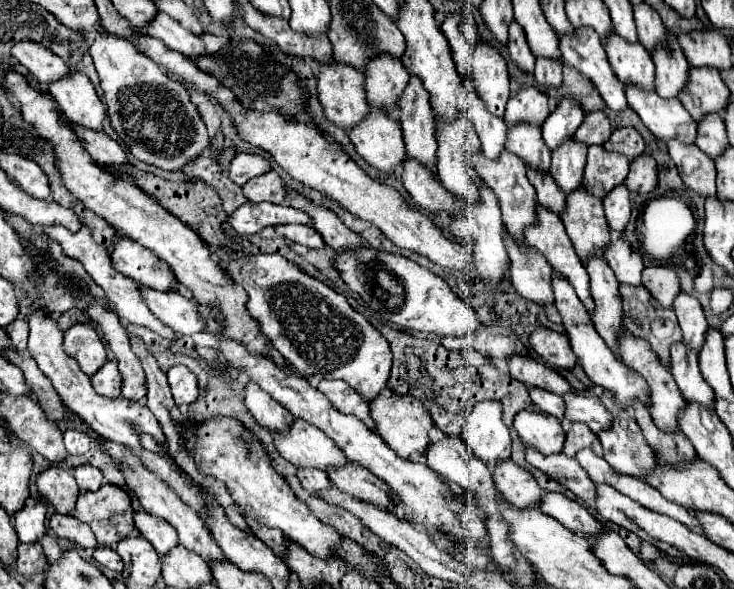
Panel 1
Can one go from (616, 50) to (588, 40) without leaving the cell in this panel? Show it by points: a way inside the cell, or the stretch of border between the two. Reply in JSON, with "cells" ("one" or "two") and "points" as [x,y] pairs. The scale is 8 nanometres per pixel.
{"cells":"two","points":[[604,43],[603,46],[606,50],[607,60],[610,62],[615,76],[618,76],[621,84],[627,86]]}

